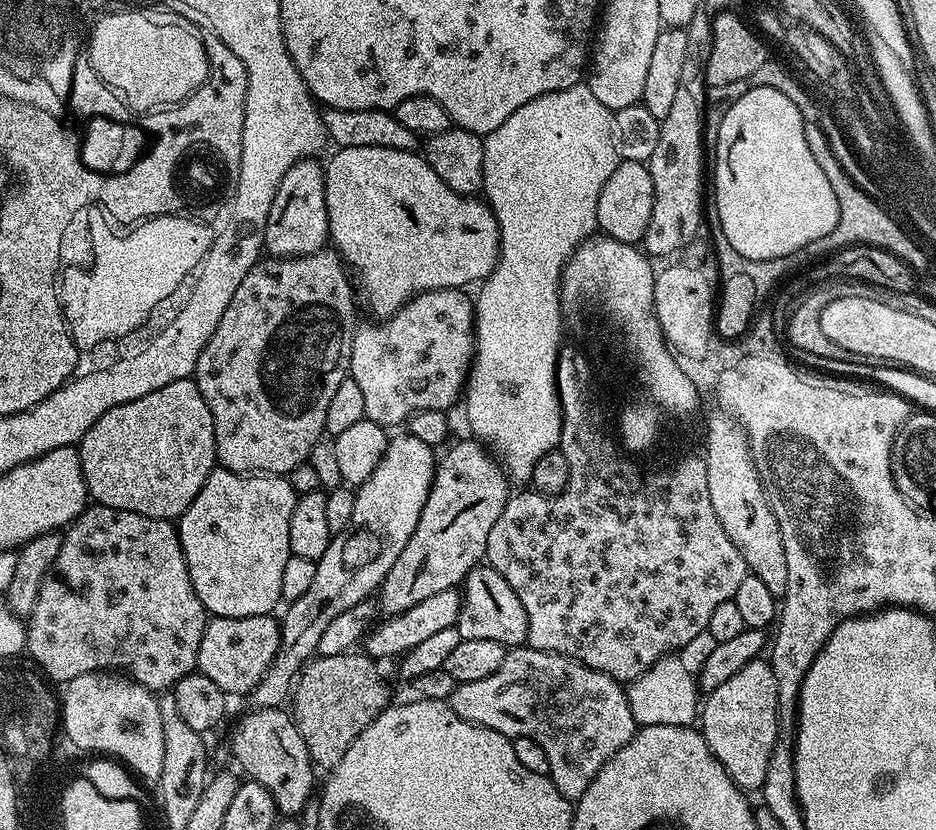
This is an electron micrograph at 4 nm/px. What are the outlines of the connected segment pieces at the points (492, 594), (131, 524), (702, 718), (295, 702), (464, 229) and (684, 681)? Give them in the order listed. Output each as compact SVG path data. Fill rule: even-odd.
M481 562L471 568L462 585L460 597L460 613L456 619L456 629L461 640L481 640L490 638L490 642L498 642L505 646L520 646L528 639L528 623L526 610L518 594L510 590L510 582L498 574L492 565Z
M89 506L77 520L73 520L68 525L63 537L64 541L58 550L56 561L52 563L52 570L44 577L42 586L38 590L38 600L32 615L26 620L26 652L27 655L32 655L33 662L37 664L35 667L49 681L60 680L59 682L73 680L87 672L119 670L123 675L135 680L153 694L172 689L182 678L197 671L198 646L208 625L210 614L202 606L202 602L190 582L190 570L186 566L186 558L182 554L177 525L170 520L146 518L146 514L134 514L130 510Z
M767 659L752 660L738 674L733 674L727 682L722 682L718 690L707 693L698 716L698 728L703 732L714 758L722 762L726 774L745 793L763 789L766 770L770 766L770 754L774 754L776 737L780 735L780 703L778 702L778 682L774 682L774 670Z
M353 650L333 656L316 656L297 675L290 697L290 715L296 721L317 769L336 768L354 738L389 707L388 688L376 668L379 668L377 661L371 656Z
M350 146L349 148L336 148L333 153L333 156L324 164L326 214L328 215L330 244L340 259L354 273L359 299L362 304L362 299L364 299L365 306L376 315L373 317L387 318L392 316L417 292L433 292L439 288L467 289L469 287L467 284L474 283L473 285L475 285L477 282L487 280L491 272L496 269L496 264L500 260L500 223L496 221L491 207L483 199L476 196L463 196L450 190L450 186L446 186L446 182L442 182L442 178L438 178L438 174L434 174L434 170L419 151L390 150L386 146Z
M679 655L663 656L649 666L647 672L631 681L626 688L630 712L637 725L661 724L662 726L691 725L697 719L702 696L698 691L698 680L693 669L687 668Z

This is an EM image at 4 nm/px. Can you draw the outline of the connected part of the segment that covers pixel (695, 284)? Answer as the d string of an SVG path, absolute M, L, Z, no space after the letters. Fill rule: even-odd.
M672 264L669 268L660 268L654 282L654 306L656 321L662 330L669 348L677 357L685 356L688 360L700 360L712 348L714 341L714 284L708 281L708 276L700 268L692 264Z

